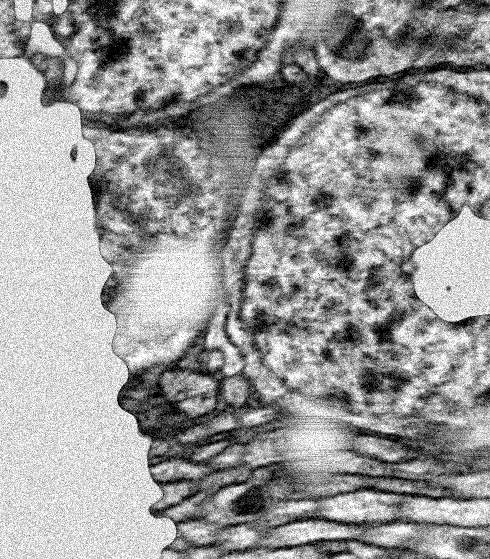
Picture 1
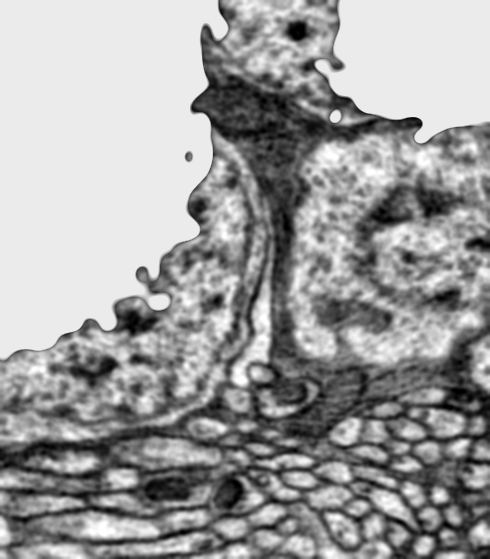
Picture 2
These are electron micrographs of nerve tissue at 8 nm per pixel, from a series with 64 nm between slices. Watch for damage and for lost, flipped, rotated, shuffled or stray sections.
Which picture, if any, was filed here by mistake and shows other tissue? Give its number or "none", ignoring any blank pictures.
none

